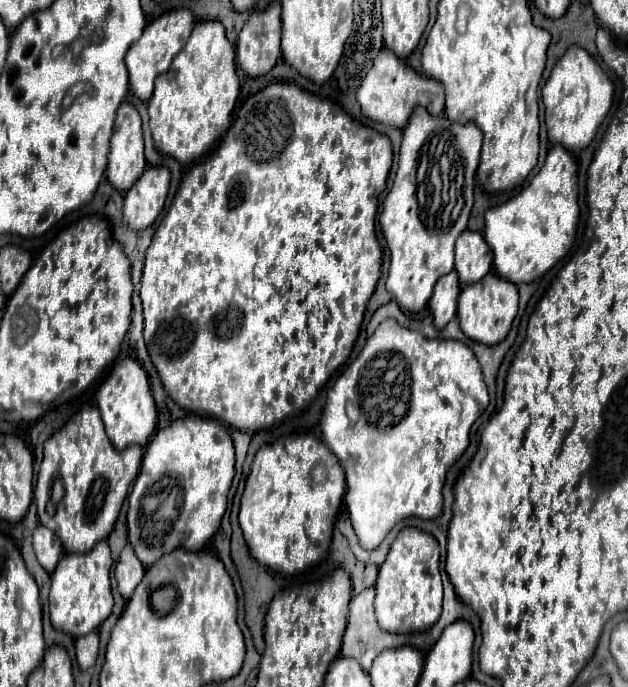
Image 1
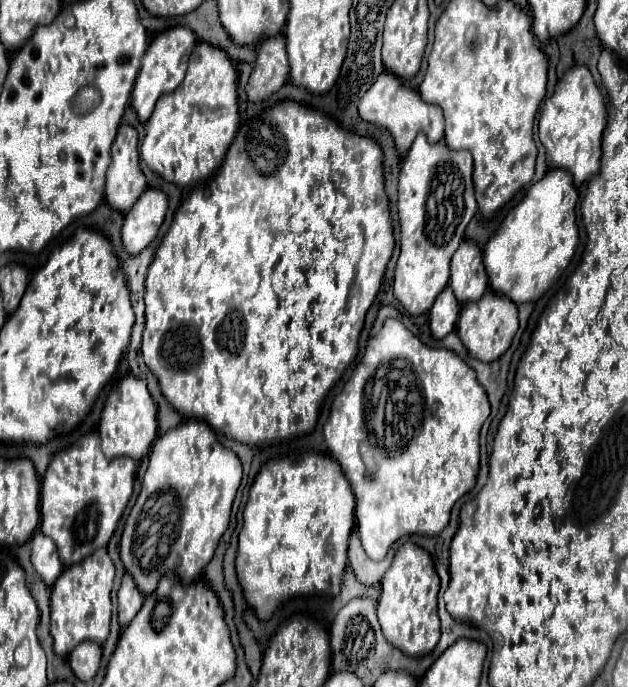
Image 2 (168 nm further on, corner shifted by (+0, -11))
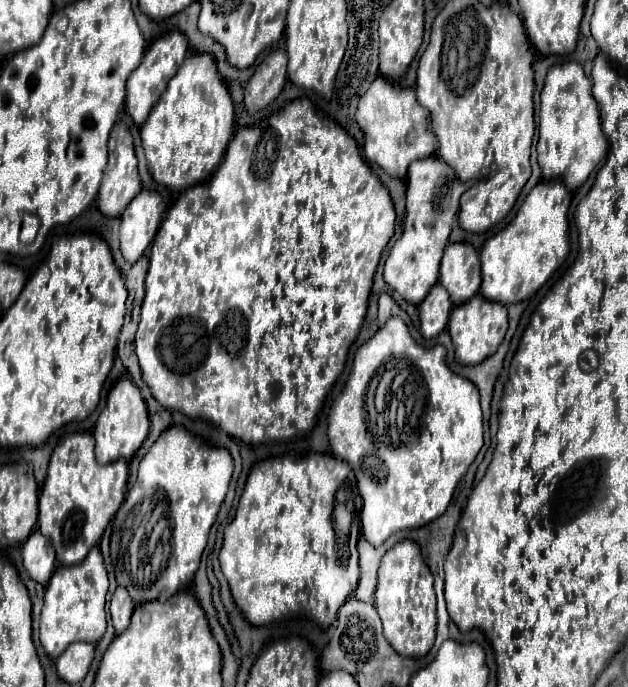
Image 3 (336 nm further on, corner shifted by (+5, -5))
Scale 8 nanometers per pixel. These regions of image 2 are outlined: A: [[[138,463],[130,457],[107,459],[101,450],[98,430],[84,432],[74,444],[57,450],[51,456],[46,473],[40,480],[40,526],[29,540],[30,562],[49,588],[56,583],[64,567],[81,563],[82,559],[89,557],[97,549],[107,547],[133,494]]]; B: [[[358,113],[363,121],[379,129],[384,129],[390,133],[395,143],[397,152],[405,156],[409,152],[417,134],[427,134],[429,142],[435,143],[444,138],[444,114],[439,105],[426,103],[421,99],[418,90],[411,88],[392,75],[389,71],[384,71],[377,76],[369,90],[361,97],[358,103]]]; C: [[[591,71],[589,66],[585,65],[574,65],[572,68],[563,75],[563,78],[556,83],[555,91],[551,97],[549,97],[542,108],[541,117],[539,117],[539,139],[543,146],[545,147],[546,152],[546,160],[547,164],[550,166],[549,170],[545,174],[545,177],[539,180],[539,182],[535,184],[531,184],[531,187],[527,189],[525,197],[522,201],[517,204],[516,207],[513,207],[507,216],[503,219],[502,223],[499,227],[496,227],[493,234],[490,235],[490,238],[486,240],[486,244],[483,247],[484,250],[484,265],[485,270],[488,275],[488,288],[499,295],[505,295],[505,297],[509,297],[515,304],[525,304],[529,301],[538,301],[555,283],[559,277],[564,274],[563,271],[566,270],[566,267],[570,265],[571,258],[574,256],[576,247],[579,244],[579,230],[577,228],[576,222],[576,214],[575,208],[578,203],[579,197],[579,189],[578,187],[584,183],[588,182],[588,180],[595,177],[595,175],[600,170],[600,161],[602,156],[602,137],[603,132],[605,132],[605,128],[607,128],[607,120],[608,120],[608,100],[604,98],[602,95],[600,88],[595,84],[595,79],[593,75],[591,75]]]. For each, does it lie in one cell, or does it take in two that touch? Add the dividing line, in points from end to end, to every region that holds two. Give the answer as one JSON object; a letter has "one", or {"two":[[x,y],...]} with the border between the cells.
{"A":{"two":[[39,528],[54,543],[57,554],[64,566]]},"B":"one","C":{"two":[[549,167],[566,170],[577,187]]}}

